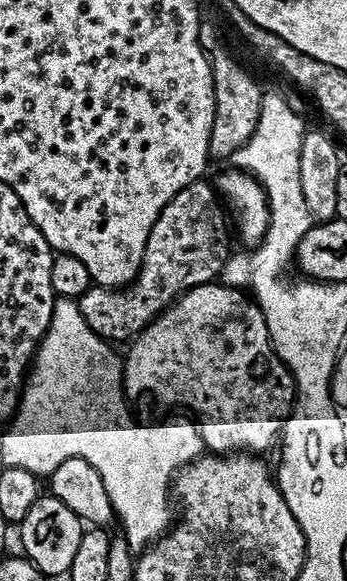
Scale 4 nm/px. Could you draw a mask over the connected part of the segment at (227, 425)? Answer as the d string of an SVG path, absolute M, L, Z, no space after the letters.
M214 280L191 288L181 295L173 305L162 310L136 338L128 343L125 358L123 354L123 393L130 403L154 402L157 406L182 406L194 414L197 430L202 443L213 452L265 452L269 445L278 441L283 430L283 423L289 417L295 401L295 383L293 373L286 368L281 357L273 351L273 342L269 339L269 329L265 323L265 311L257 305L252 297L245 298L246 291L232 284L222 284Z

